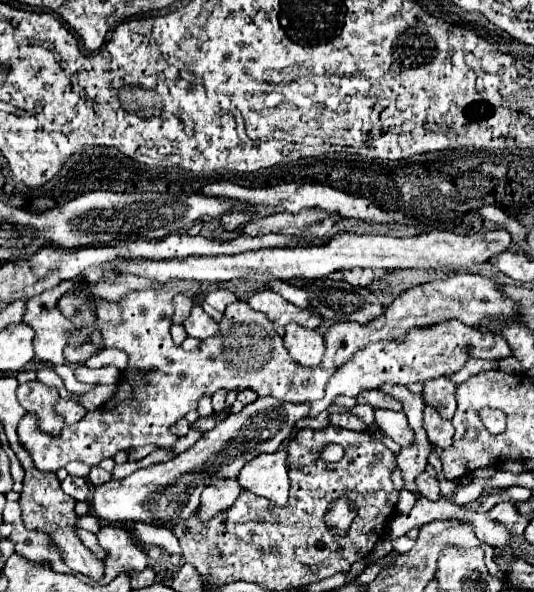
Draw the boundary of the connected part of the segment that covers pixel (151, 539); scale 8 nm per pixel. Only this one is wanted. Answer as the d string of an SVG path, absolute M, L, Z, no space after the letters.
M134 522L134 538L144 546L160 546L168 554L180 554L182 556L182 552L176 548L176 536L168 528L142 526L142 524Z

